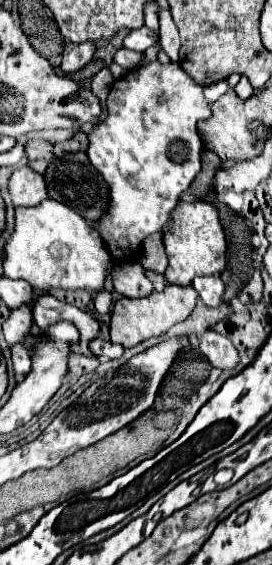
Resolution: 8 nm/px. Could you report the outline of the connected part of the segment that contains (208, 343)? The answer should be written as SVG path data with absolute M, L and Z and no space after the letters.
M209 330L199 338L199 348L205 354L205 358L211 362L211 366L227 370L235 368L239 364L239 354L235 346L221 334Z

